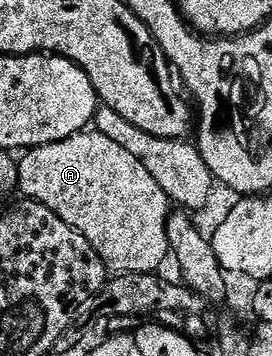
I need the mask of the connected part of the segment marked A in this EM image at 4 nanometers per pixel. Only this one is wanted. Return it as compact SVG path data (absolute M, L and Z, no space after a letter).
M88 129L86 131L79 131L73 137L69 137L65 141L57 141L50 143L44 147L33 147L26 152L27 155L22 160L18 160L17 166L19 168L19 181L17 184L18 190L23 190L28 200L45 205L53 213L57 213L57 217L61 217L61 221L65 221L73 230L78 231L79 234L89 241L89 245L94 249L96 256L100 260L102 258L109 266L112 267L112 272L126 273L128 275L149 275L155 273L161 261L169 254L169 246L167 241L167 219L169 216L169 196L161 189L161 185L153 179L153 173L149 173L149 169L145 169L145 165L127 151L121 145L117 145L116 141L110 140L109 137L103 136L96 129Z

